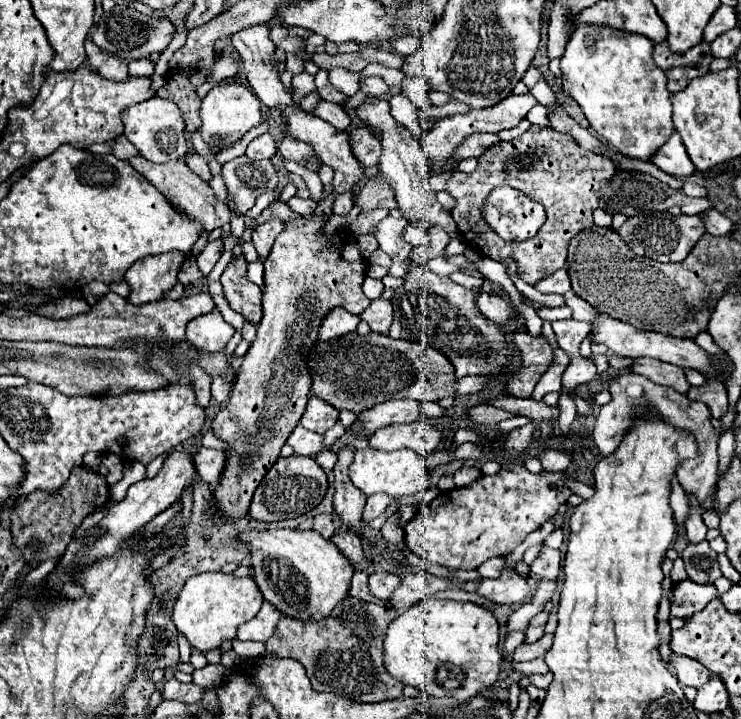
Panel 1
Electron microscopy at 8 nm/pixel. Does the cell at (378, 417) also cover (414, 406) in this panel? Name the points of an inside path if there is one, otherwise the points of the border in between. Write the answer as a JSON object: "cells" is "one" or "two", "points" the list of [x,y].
{"cells":"one","points":[[408,406]]}

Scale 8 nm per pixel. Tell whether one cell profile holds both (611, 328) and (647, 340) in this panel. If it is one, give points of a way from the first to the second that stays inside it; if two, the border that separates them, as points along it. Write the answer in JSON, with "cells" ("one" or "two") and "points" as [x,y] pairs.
{"cells":"one","points":[[630,333]]}

